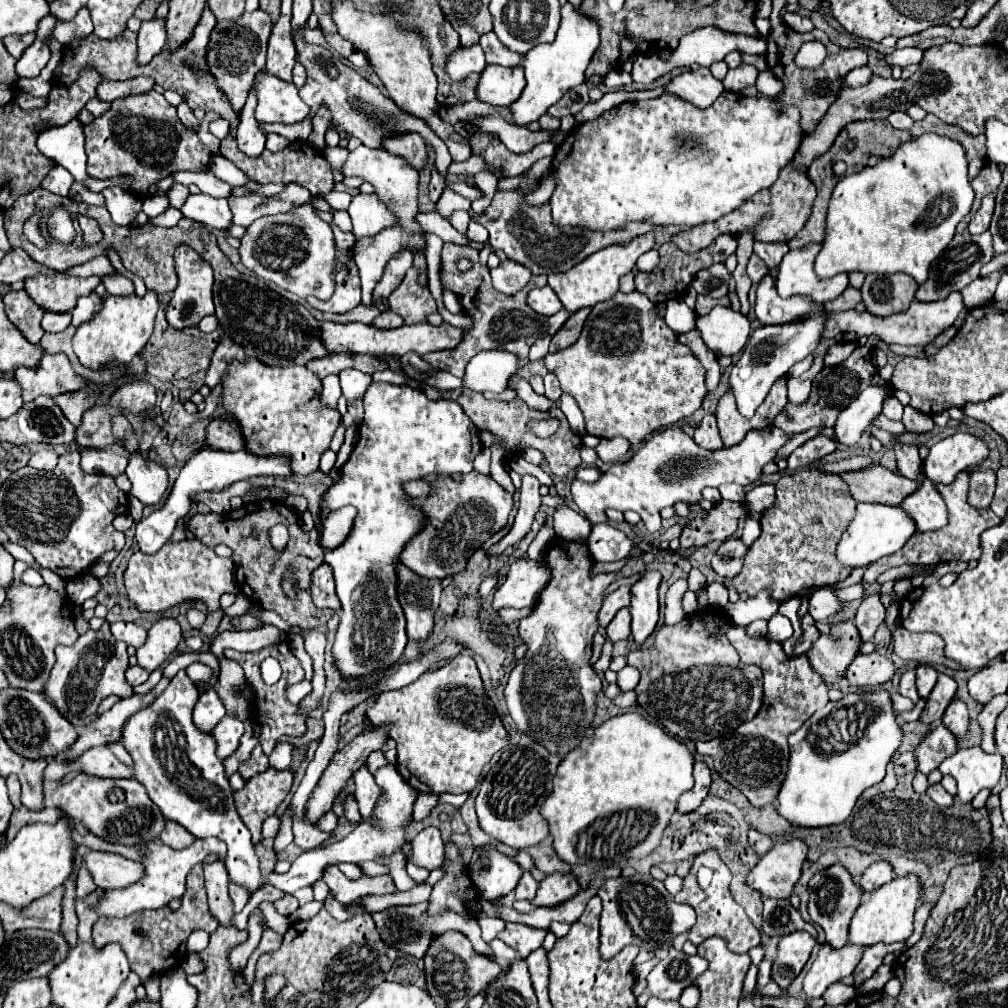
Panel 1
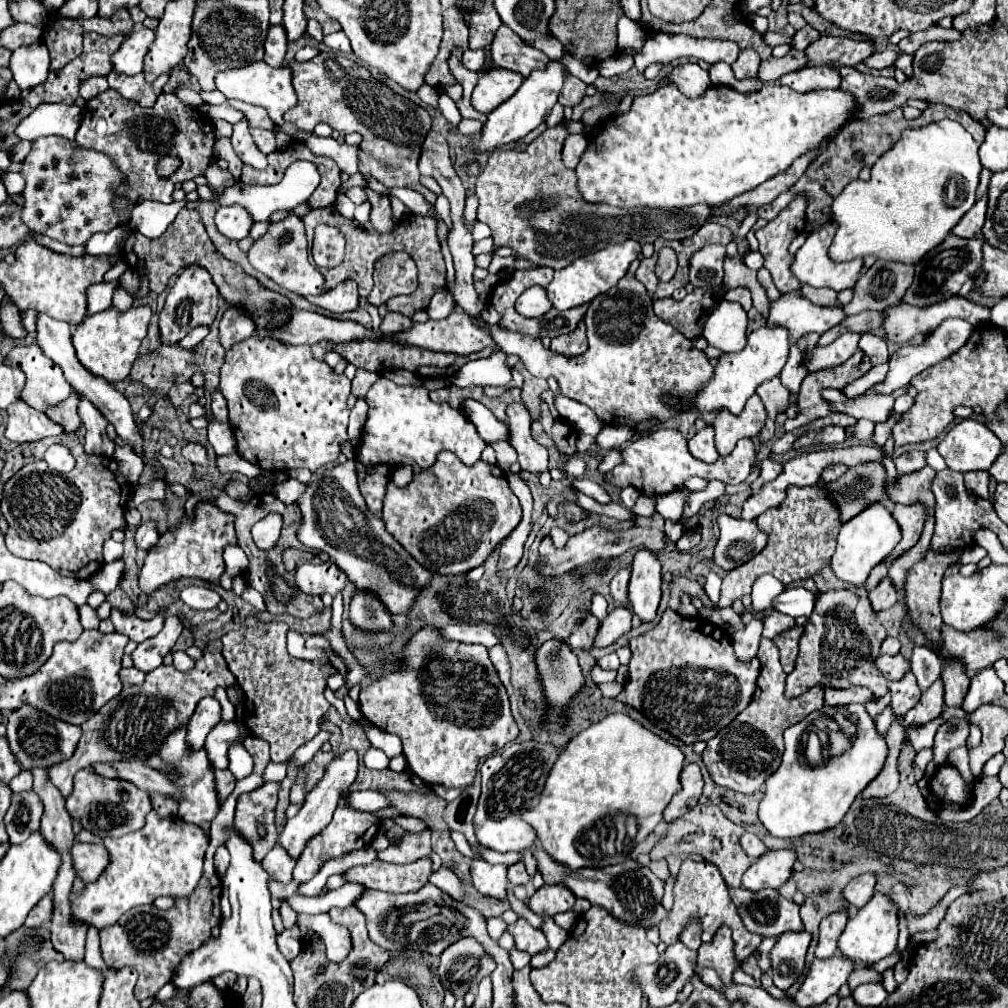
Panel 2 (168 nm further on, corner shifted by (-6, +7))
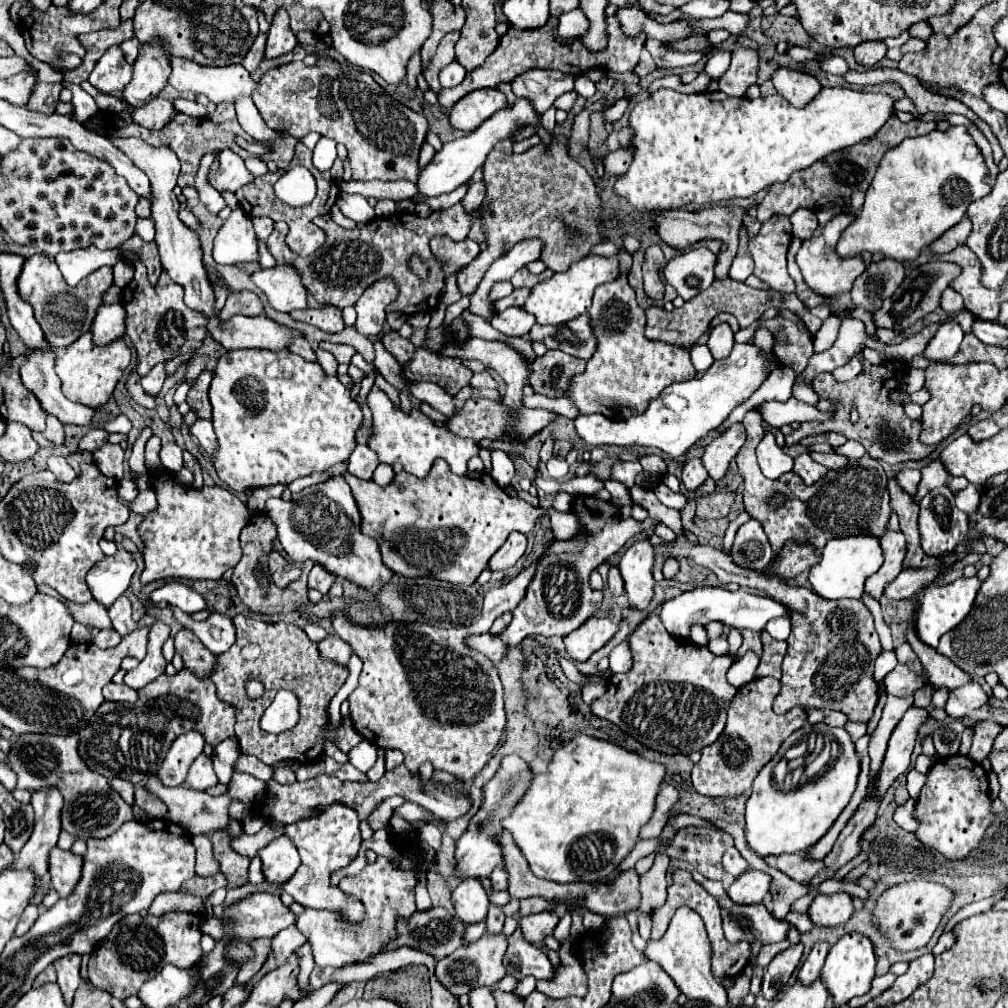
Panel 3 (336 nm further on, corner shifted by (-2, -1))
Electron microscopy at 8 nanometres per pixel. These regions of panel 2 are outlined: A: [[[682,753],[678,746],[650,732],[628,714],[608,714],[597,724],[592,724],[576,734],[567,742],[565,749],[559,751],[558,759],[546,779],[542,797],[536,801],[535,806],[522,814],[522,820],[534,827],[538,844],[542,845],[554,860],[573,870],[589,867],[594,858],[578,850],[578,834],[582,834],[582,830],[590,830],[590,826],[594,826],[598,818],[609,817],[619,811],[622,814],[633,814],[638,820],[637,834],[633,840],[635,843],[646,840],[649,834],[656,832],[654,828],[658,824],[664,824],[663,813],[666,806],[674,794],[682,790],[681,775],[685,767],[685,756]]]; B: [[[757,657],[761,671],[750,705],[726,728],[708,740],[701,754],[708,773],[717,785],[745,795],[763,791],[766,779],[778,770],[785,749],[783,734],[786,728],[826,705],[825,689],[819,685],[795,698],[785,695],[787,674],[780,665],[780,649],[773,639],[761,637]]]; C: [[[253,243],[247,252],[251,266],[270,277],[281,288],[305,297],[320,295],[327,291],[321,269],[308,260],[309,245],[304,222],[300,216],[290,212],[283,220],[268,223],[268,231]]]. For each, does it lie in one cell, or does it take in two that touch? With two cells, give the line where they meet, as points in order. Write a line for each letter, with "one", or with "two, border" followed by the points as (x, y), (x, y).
A: one
B: one
C: one

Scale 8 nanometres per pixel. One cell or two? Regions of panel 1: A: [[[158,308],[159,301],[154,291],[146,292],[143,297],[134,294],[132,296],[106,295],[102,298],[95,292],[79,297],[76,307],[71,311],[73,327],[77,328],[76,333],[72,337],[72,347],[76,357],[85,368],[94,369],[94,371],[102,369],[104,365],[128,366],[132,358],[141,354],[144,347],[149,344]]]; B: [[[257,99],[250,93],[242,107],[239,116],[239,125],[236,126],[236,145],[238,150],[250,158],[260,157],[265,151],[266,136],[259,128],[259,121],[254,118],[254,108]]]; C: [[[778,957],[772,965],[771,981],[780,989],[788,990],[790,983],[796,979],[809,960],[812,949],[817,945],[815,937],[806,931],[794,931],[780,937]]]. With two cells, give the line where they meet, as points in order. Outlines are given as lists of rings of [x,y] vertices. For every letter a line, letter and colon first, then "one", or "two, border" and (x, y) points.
A: two, border (103, 298), (101, 308), (92, 318), (83, 322), (77, 328)
B: one
C: one

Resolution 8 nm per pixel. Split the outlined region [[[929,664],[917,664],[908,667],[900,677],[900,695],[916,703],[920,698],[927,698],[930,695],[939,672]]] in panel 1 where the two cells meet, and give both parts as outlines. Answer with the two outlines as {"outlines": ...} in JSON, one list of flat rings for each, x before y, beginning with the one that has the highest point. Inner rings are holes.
{"outlines":[[[917,664,914,665,914,668,917,693,919,693,920,698,927,698,934,689,934,685,936,685,939,672,929,664]],[[914,666,908,667,908,670,903,672,903,674,900,677,900,695,903,697,906,697,913,701,913,703,916,703,919,701,920,696,919,693,917,693,916,689,916,676,915,676,915,668]]]}

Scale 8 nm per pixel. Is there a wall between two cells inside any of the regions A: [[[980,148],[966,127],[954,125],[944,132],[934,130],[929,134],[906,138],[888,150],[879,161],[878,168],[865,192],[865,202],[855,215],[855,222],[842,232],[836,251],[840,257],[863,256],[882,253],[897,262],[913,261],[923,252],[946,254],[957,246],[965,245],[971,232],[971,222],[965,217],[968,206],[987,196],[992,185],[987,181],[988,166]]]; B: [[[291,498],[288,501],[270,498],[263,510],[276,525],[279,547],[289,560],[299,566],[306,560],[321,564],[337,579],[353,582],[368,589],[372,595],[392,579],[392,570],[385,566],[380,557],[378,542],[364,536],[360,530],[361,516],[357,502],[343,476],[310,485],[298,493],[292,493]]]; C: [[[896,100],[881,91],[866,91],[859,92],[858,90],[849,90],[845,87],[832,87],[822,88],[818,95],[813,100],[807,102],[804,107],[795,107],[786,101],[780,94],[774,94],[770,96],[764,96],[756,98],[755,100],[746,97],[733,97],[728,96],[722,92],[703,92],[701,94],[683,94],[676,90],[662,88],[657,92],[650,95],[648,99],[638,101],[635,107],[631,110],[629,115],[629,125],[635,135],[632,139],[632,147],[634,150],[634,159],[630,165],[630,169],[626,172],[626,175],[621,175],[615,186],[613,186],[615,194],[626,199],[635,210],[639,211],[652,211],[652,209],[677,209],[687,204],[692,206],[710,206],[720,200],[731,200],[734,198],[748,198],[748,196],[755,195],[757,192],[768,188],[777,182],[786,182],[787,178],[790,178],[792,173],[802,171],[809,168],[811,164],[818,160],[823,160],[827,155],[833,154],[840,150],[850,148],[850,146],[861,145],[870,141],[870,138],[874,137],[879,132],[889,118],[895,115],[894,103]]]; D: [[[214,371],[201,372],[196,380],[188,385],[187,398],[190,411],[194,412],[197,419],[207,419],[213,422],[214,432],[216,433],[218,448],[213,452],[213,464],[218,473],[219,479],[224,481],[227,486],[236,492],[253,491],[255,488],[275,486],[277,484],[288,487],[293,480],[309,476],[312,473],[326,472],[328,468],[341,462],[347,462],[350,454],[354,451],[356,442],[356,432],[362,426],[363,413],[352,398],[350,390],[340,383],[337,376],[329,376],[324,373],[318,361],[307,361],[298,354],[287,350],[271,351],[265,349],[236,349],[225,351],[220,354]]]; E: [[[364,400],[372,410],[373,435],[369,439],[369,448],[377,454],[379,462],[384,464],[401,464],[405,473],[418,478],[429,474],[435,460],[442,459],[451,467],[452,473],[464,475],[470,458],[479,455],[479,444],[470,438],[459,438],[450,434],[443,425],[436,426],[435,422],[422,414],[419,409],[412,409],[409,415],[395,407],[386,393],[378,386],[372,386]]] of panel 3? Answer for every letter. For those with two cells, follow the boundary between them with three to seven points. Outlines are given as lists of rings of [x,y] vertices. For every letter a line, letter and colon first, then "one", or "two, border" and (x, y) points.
A: two, border (965, 217), (935, 239), (929, 245), (928, 250)
B: one
C: one
D: two, border (213, 372), (207, 389), (211, 419)
E: one

